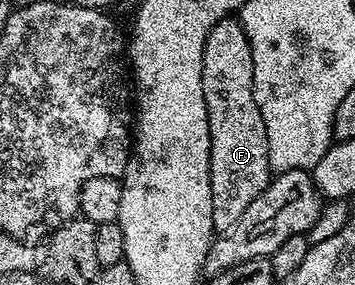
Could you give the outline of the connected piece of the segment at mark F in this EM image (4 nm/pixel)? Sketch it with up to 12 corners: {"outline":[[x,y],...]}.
{"outline":[[237,18],[204,45],[212,221],[244,217],[272,178]]}

